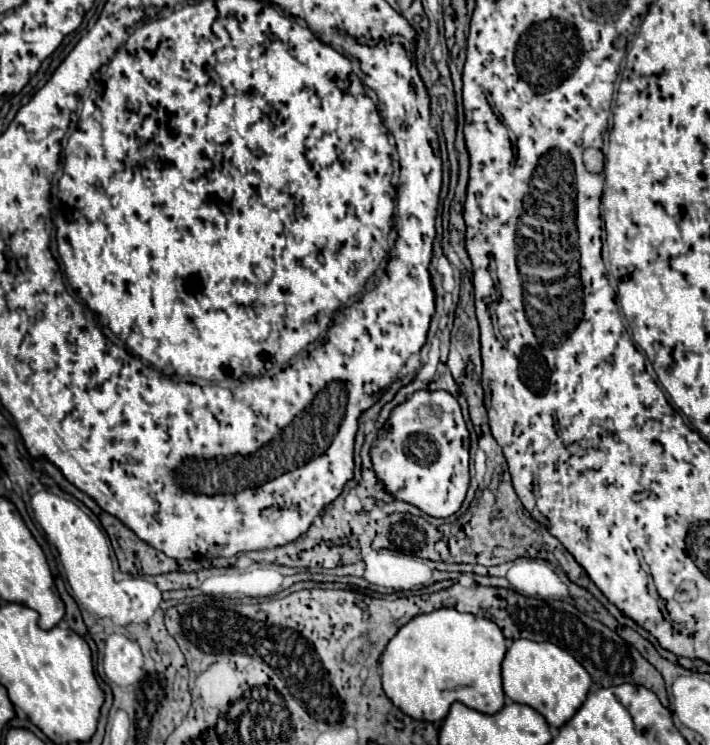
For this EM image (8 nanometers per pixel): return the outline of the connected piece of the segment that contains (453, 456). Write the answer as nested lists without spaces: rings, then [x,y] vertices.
[[[418,390],[392,410],[390,420],[378,432],[378,448],[372,448],[372,464],[378,478],[396,500],[414,504],[434,518],[456,514],[470,483],[470,434],[458,400],[444,390]]]

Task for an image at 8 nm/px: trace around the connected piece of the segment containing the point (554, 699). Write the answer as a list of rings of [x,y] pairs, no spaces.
[[[514,640],[510,644],[502,660],[502,680],[504,692],[512,702],[532,706],[546,718],[550,726],[556,728],[560,728],[574,716],[576,708],[580,708],[592,684],[590,674],[572,654],[552,642],[532,640]]]

